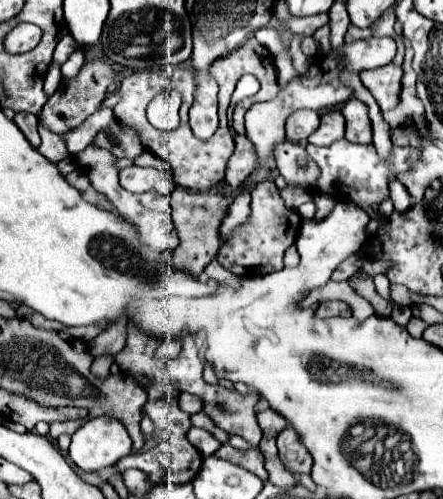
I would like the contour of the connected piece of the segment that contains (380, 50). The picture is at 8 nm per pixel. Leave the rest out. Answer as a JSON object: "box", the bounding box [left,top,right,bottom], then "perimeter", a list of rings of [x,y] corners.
{"box":[345,37,395,73],"perimeter":[[[371,37],[355,43],[345,43],[347,69],[359,73],[387,65],[395,57],[395,41],[391,37]]]}

